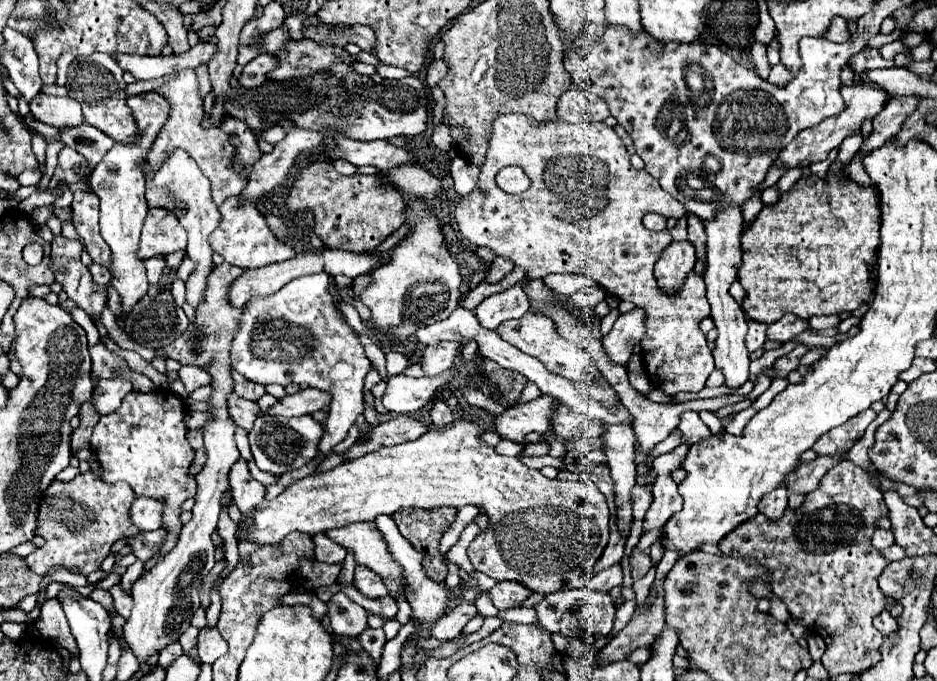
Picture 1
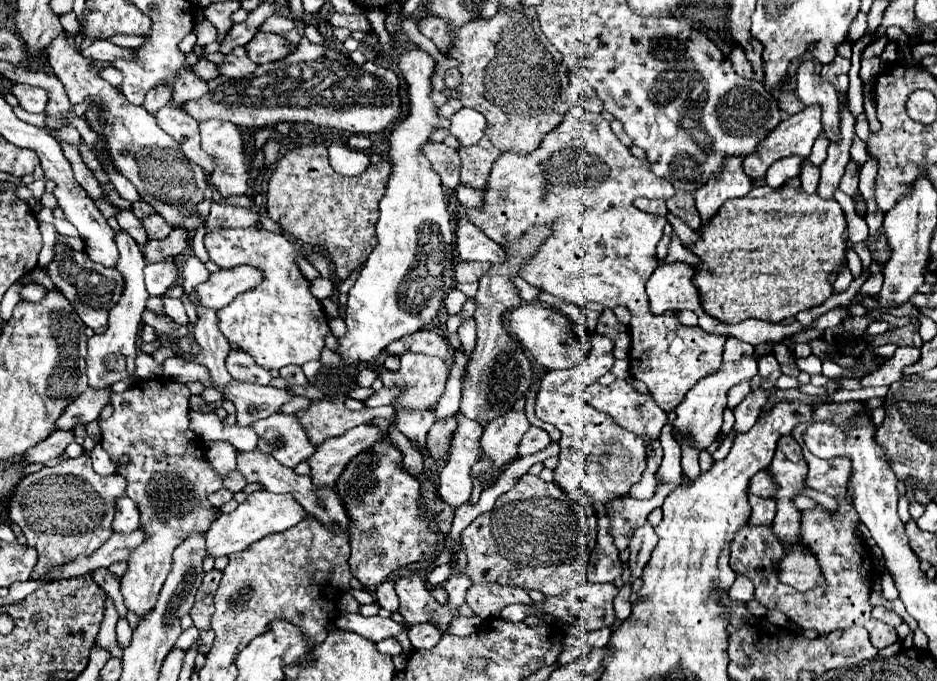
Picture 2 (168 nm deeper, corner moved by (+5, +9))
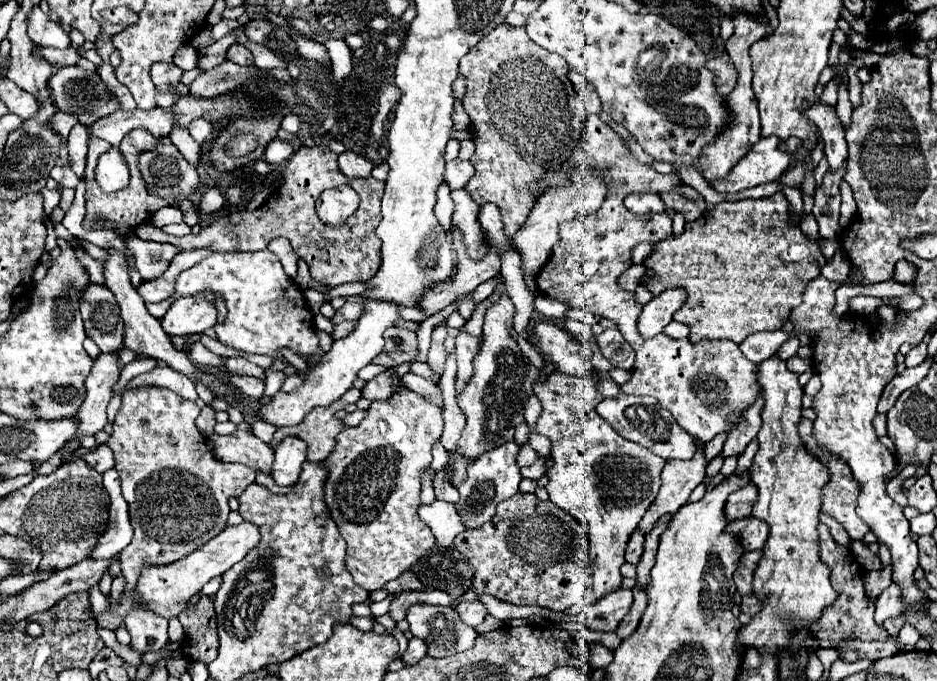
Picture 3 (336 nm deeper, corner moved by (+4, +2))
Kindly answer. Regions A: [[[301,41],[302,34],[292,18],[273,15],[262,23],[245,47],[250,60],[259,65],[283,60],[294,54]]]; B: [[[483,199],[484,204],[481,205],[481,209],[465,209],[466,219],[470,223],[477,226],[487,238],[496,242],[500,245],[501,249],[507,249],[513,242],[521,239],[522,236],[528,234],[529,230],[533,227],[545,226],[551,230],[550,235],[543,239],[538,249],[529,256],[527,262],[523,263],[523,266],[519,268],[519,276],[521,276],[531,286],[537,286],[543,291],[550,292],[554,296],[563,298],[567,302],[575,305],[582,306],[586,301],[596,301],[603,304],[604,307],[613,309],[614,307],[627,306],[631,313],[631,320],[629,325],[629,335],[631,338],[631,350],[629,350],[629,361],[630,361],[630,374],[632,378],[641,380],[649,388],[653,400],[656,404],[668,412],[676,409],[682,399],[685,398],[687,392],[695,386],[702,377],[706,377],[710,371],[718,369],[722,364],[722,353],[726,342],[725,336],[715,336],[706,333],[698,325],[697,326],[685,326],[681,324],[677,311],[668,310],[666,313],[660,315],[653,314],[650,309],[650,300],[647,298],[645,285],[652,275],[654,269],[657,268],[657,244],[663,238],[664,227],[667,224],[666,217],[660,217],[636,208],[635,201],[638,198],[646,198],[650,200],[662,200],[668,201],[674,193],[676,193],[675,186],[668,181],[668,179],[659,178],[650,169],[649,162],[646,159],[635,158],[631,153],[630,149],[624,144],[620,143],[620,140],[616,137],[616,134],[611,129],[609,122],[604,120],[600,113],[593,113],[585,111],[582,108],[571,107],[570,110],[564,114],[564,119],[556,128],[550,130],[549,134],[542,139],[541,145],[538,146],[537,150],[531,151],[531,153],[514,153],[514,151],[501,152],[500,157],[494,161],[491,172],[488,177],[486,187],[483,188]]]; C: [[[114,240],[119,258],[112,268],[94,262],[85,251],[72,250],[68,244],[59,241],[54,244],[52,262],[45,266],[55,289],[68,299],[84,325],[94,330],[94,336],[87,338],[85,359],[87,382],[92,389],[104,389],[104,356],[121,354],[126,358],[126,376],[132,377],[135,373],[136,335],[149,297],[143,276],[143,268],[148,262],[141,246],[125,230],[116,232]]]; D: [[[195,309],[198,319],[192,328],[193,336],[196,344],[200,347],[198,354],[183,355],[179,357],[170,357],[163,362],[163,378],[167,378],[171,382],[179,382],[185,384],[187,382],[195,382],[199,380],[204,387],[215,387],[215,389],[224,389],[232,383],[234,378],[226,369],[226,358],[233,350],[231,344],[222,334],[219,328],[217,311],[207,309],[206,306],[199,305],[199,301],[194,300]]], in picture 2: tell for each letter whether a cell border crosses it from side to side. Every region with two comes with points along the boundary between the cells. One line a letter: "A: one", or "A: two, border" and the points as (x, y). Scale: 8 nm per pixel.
A: two, border (259, 31), (279, 33), (297, 45)
B: one
C: two, border (112, 267), (121, 275), (121, 294), (108, 309), (105, 328), (95, 333)
D: two, border (182, 357), (203, 365), (208, 379), (213, 386)

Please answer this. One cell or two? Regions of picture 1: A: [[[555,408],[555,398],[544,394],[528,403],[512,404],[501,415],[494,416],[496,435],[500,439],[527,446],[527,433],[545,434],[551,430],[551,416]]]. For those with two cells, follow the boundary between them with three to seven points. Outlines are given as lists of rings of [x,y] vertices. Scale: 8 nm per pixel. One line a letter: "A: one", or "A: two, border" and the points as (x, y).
A: one

